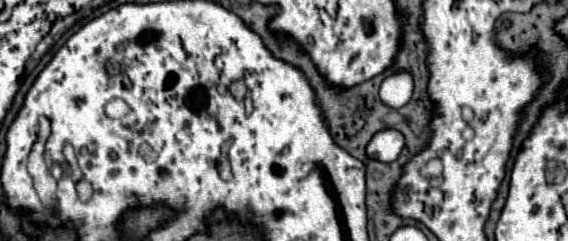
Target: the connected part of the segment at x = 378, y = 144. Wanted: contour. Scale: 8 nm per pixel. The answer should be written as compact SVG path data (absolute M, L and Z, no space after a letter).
M385 129L375 133L373 141L367 147L367 153L381 161L393 161L399 157L401 149L403 149L403 135L395 129Z

